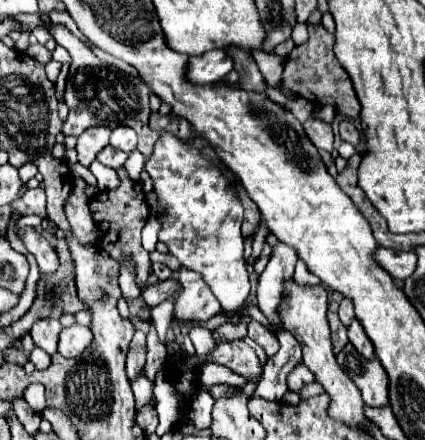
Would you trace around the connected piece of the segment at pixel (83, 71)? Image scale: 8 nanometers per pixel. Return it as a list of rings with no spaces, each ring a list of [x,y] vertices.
[[[51,24],[49,30],[51,30],[55,42],[69,50],[71,60],[73,60],[71,68],[69,68],[69,76],[67,76],[67,90],[65,90],[65,104],[69,106],[69,116],[63,122],[61,134],[63,136],[79,136],[79,134],[83,134],[85,128],[95,126],[95,124],[105,124],[109,128],[115,128],[121,124],[131,126],[139,136],[137,150],[145,158],[149,158],[159,134],[149,130],[149,124],[147,124],[149,112],[151,112],[147,84],[139,76],[133,76],[125,70],[121,72],[111,64],[103,64],[91,52],[91,48],[87,44],[83,44],[79,38],[75,38],[65,26]]]

